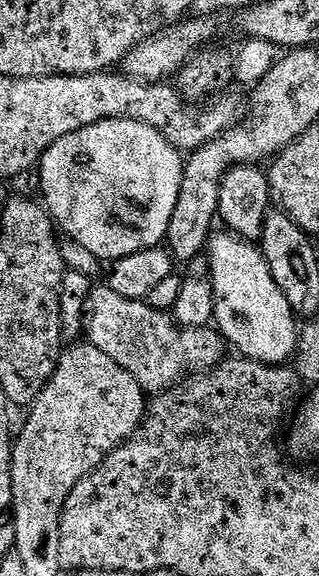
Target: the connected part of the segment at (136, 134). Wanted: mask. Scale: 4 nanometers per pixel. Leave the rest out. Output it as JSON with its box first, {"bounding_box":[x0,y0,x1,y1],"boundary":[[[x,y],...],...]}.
{"bounding_box":[38,117,185,263],"boundary":[[[125,117],[99,121],[63,137],[44,152],[38,166],[40,185],[44,188],[43,204],[53,222],[61,230],[64,228],[90,256],[115,263],[126,255],[165,244],[180,198],[185,164],[180,150],[154,127]]]}

